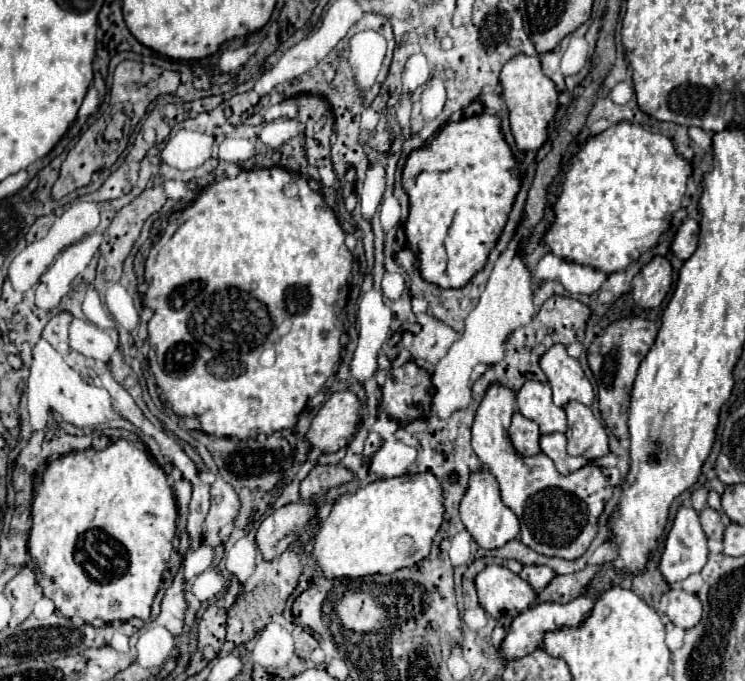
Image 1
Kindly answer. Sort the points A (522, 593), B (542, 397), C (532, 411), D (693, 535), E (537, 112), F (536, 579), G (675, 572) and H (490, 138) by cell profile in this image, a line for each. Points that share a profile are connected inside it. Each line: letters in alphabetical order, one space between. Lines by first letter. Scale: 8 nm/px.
A
B C
D G
E
F
H

